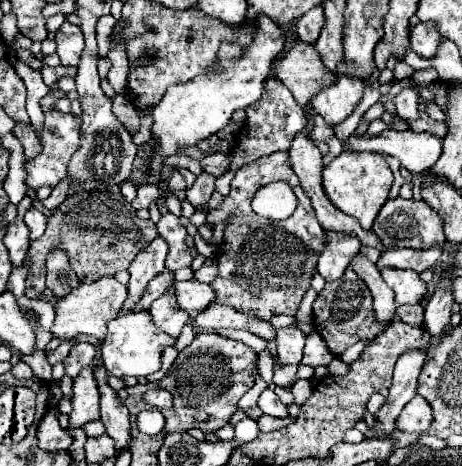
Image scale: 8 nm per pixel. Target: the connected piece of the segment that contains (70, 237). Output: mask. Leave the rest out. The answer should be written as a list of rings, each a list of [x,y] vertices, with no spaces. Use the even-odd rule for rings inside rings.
[[[91,192],[79,196],[79,200],[65,200],[53,210],[47,230],[39,240],[33,240],[27,252],[29,276],[27,276],[27,298],[37,298],[45,290],[45,256],[59,242],[67,252],[73,270],[81,282],[95,282],[101,276],[115,276],[119,270],[127,270],[133,256],[149,246],[157,236],[157,228],[151,220],[141,220],[135,208],[119,192]]]

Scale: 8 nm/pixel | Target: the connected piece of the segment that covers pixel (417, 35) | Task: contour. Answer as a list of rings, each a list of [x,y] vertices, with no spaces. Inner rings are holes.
[[[421,22],[417,26],[411,26],[409,32],[411,32],[411,48],[415,54],[419,54],[421,58],[431,58],[437,54],[441,34],[437,32],[437,28],[433,28],[433,24]]]

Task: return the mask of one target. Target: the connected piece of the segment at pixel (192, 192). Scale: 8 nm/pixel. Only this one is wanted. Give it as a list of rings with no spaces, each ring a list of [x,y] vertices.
[[[201,172],[195,182],[187,188],[187,200],[193,204],[193,206],[203,206],[209,202],[211,194],[213,194],[213,182],[215,182],[215,176],[213,174],[207,174],[207,172]]]

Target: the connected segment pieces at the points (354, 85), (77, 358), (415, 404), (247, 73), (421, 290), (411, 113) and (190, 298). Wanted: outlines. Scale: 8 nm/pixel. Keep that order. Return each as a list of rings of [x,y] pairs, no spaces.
[[[339,74],[339,80],[333,88],[317,94],[311,100],[311,108],[329,124],[341,124],[361,102],[363,98],[363,80],[353,80],[345,74]]]
[[[81,342],[81,344],[75,344],[73,350],[69,352],[69,356],[65,358],[63,366],[65,366],[65,374],[75,378],[85,366],[89,366],[95,358],[95,348],[87,342]]]
[[[419,394],[413,396],[397,418],[397,428],[403,432],[425,432],[433,420],[431,406]]]
[[[257,16],[255,20],[255,34],[253,34],[253,40],[251,44],[245,48],[241,48],[241,44],[237,42],[223,42],[221,48],[219,48],[219,56],[217,56],[217,64],[211,66],[211,68],[205,68],[207,72],[195,76],[195,80],[189,80],[187,84],[177,84],[177,86],[169,86],[165,96],[161,98],[161,102],[151,110],[153,118],[155,118],[155,124],[153,124],[153,136],[159,138],[161,142],[161,148],[153,152],[153,158],[151,158],[151,172],[157,174],[163,170],[163,158],[165,156],[171,156],[171,154],[181,154],[177,152],[177,144],[191,144],[195,146],[197,142],[201,142],[203,138],[211,136],[213,132],[221,130],[223,126],[227,126],[227,122],[231,120],[231,114],[237,110],[237,108],[247,108],[249,104],[257,102],[263,94],[263,88],[265,88],[265,80],[269,78],[271,74],[271,66],[273,62],[277,60],[277,56],[281,54],[285,46],[285,32],[281,26],[277,26],[273,20],[269,20],[269,16]]]
[[[381,270],[385,284],[395,294],[395,304],[421,304],[429,298],[429,286],[413,270]]]
[[[405,88],[395,98],[395,114],[403,120],[417,120],[419,118],[419,94],[411,88]]]
[[[185,280],[185,282],[175,282],[175,292],[177,292],[177,302],[179,306],[189,312],[191,318],[201,314],[209,304],[215,300],[215,290],[211,284],[201,284],[197,280]]]

